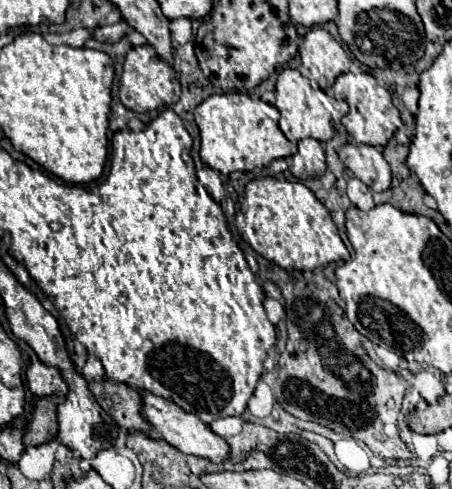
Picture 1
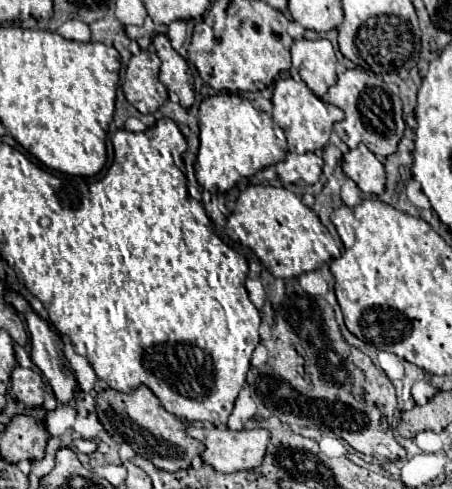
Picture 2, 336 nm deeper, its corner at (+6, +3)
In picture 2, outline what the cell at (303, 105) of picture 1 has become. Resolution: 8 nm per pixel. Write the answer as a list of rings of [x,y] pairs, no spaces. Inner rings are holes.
[[[298,64],[291,65],[291,78],[280,78],[274,86],[274,96],[272,96],[272,104],[274,104],[274,122],[284,130],[288,144],[298,152],[314,152],[324,148],[329,142],[329,137],[335,122],[344,119],[344,112],[329,103],[323,102],[322,98],[318,98],[302,80]]]

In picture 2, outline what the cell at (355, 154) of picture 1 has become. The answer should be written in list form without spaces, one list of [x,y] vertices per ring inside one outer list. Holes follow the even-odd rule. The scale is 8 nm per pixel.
[[[360,144],[358,148],[344,154],[342,170],[348,178],[352,178],[356,182],[356,186],[364,194],[380,196],[384,192],[384,186],[386,186],[384,166],[364,144]]]

